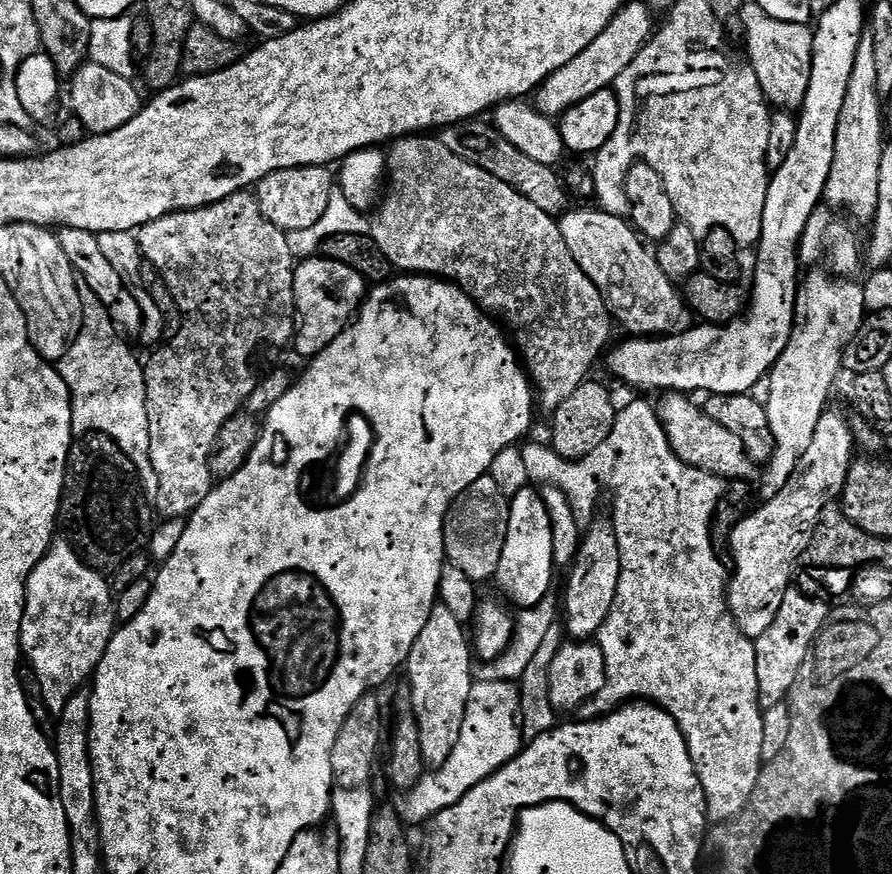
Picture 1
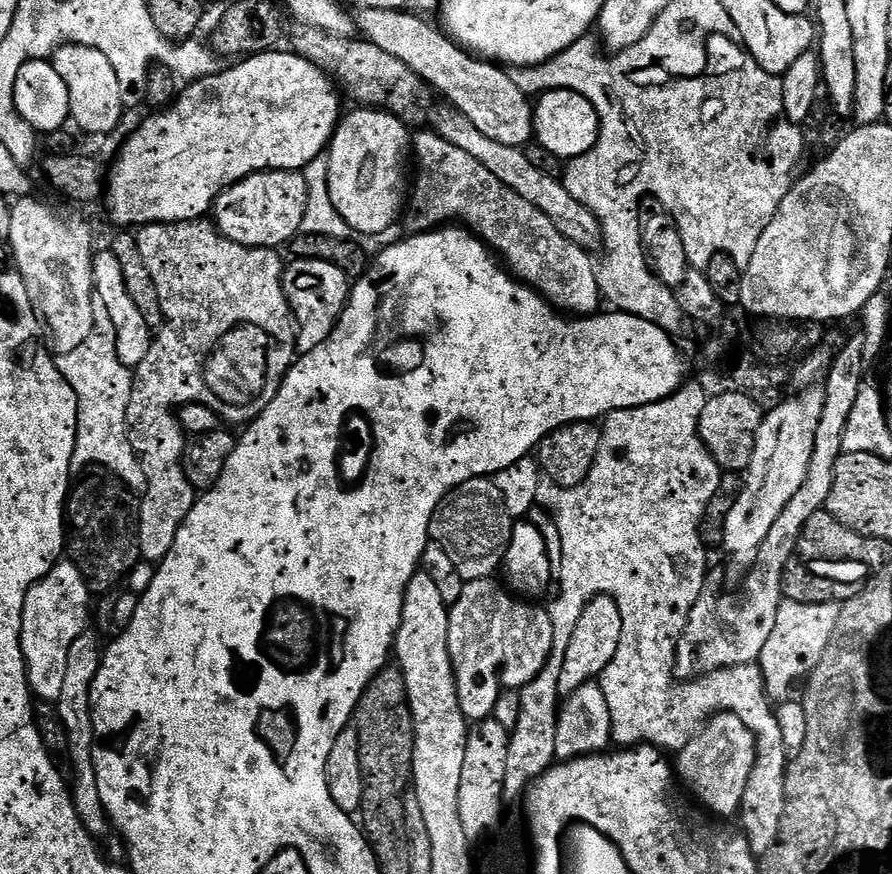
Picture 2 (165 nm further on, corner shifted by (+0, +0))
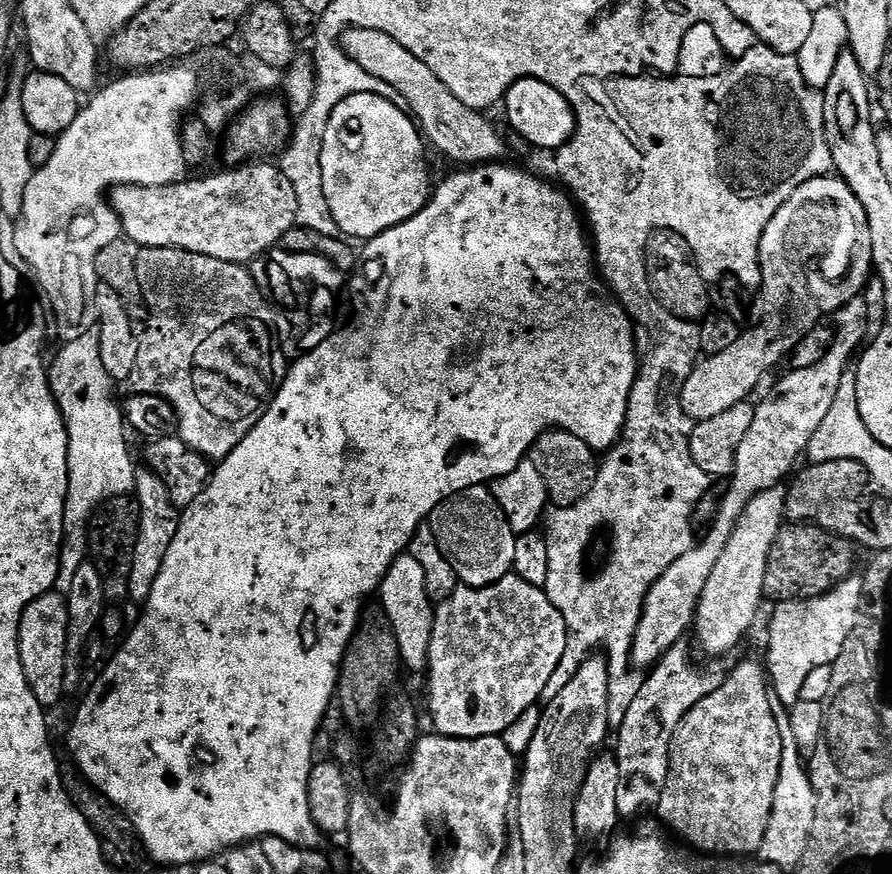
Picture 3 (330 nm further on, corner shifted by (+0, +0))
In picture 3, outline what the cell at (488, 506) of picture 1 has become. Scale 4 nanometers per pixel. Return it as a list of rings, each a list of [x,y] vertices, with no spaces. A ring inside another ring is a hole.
[[[479,484],[446,498],[430,517],[430,527],[446,562],[454,566],[456,579],[470,588],[497,584],[513,571],[516,531],[510,526],[491,487]]]

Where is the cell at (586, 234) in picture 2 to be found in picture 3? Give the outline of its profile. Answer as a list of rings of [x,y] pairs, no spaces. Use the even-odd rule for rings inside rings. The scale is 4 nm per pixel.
[[[349,28],[342,36],[344,53],[366,74],[380,80],[381,85],[393,88],[395,95],[406,105],[407,111],[414,117],[425,141],[432,144],[444,156],[457,160],[460,166],[479,166],[501,159],[504,152],[504,140],[496,133],[496,128],[487,119],[487,115],[478,113],[470,106],[458,102],[450,90],[438,78],[426,62],[414,58],[390,34],[382,34],[369,28]]]

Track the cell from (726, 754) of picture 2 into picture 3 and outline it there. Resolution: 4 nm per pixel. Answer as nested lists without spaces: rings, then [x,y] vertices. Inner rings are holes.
[[[744,660],[732,673],[729,671],[725,675],[718,690],[702,698],[702,702],[691,708],[682,722],[678,722],[678,730],[674,730],[670,746],[670,770],[658,813],[685,840],[685,845],[692,844],[688,846],[721,858],[748,858],[751,852],[752,855],[759,853],[774,806],[780,767],[786,759],[786,736],[781,721],[779,724],[772,713],[772,704],[774,700],[770,695],[765,665]]]

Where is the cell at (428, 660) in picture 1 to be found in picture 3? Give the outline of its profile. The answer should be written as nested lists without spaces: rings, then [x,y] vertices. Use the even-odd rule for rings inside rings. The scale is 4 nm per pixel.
[[[410,554],[399,556],[386,570],[386,578],[382,578],[378,593],[379,607],[384,609],[386,618],[390,618],[390,626],[394,630],[394,638],[398,638],[398,650],[403,667],[412,672],[423,673],[428,667],[430,654],[430,638],[434,626],[434,602],[426,594],[426,574],[422,574],[422,566]]]

